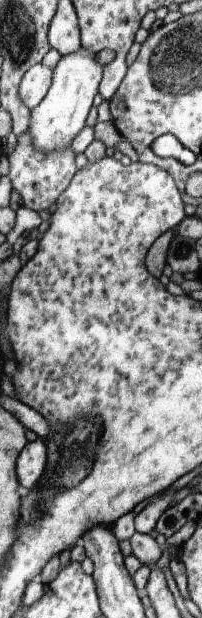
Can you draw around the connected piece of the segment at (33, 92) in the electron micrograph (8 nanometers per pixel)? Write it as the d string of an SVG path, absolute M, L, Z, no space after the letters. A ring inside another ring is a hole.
M37 63L21 79L19 96L27 108L34 109L45 98L52 83L53 71L50 66Z

